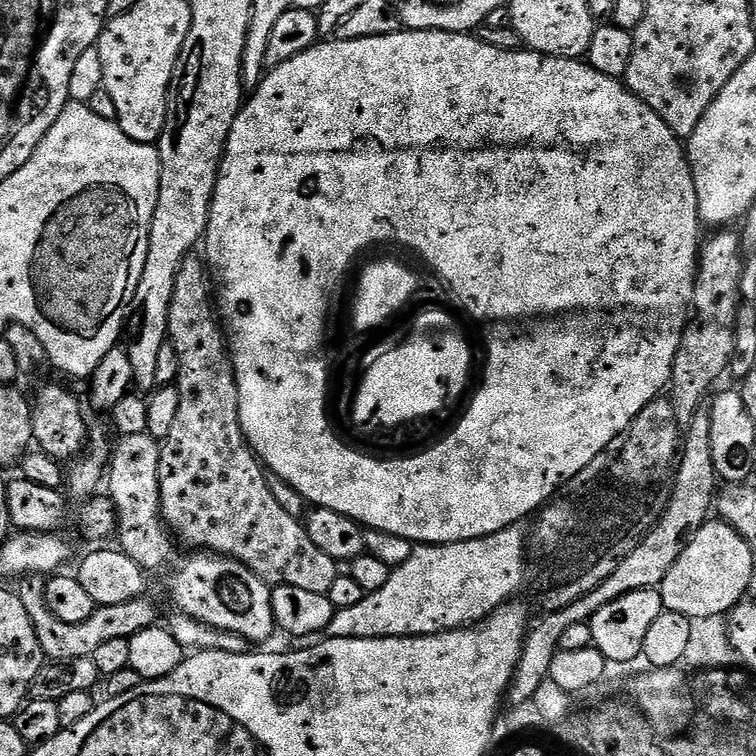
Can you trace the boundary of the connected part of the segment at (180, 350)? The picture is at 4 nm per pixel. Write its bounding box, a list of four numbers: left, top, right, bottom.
[158,255,338,596]

